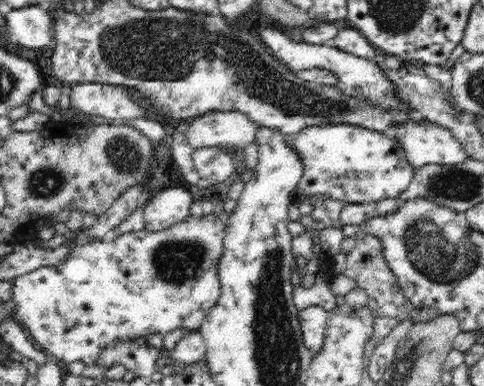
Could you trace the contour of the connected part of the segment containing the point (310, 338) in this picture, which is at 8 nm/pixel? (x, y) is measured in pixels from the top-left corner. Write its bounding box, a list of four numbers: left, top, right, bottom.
[298,306,329,353]

